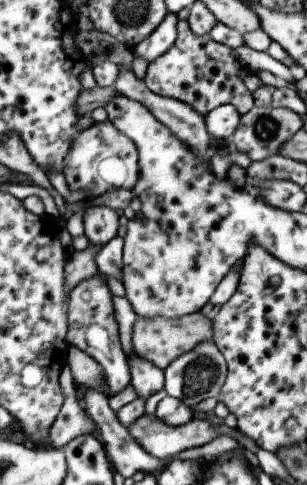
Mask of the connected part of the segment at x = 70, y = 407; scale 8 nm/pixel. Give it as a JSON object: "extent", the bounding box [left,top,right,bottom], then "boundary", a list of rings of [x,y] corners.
{"extent":[36,366,96,449],"boundary":[[[63,366],[59,374],[59,385],[64,400],[46,438],[42,438],[36,446],[37,448],[47,447],[60,449],[68,444],[72,438],[83,434],[91,434],[96,430],[94,420],[86,414],[85,409],[78,402],[74,395],[74,384],[69,368]]]}

